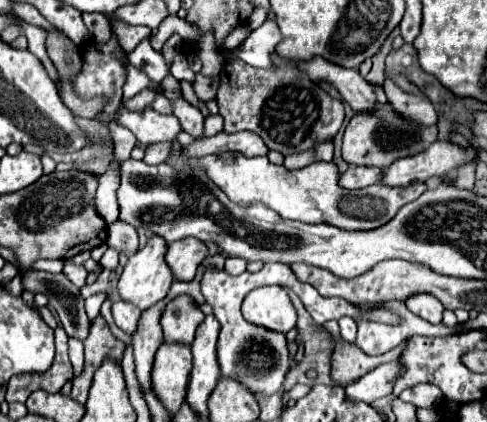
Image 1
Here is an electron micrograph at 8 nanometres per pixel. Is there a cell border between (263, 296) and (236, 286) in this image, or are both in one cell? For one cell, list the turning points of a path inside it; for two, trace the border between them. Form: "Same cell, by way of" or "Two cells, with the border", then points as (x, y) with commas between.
Two cells, with the border (283, 286), (263, 286), (250, 291), (244, 297), (241, 310), (246, 321), (251, 322), (251, 324), (259, 328), (266, 328), (268, 331), (285, 334)

